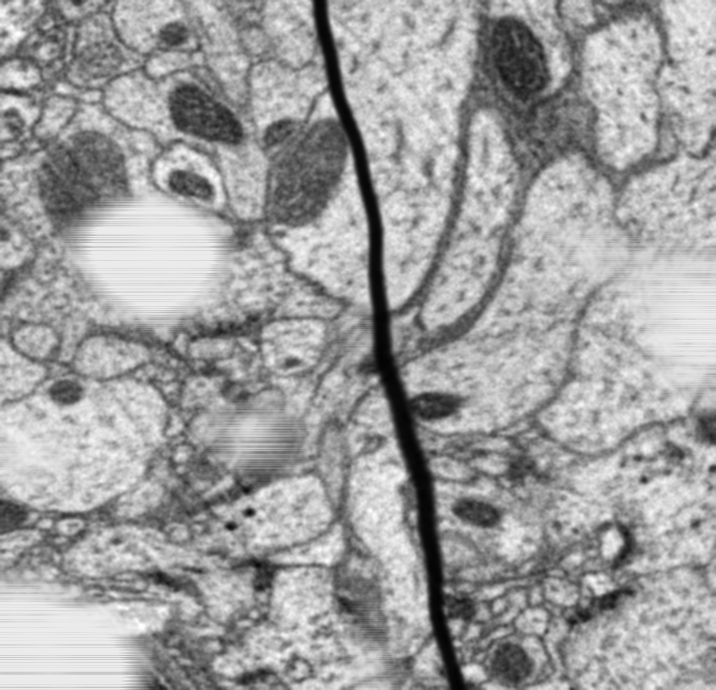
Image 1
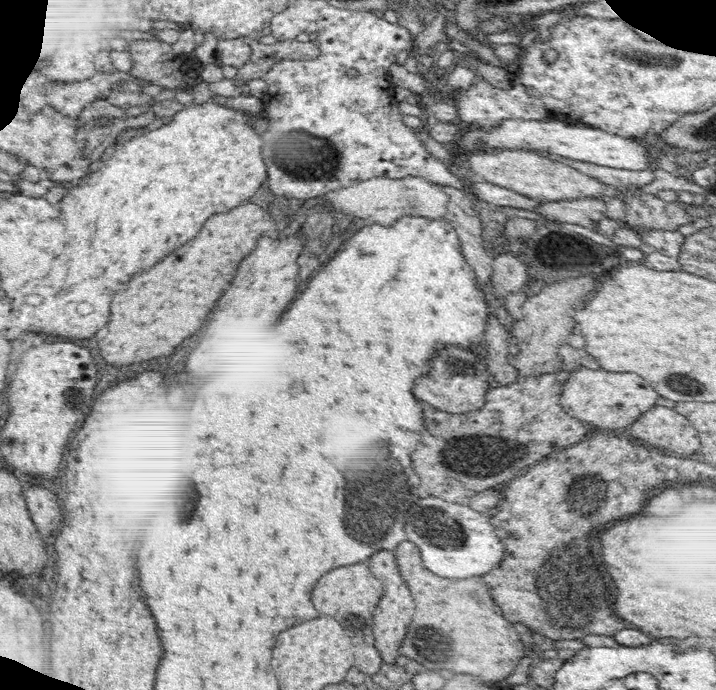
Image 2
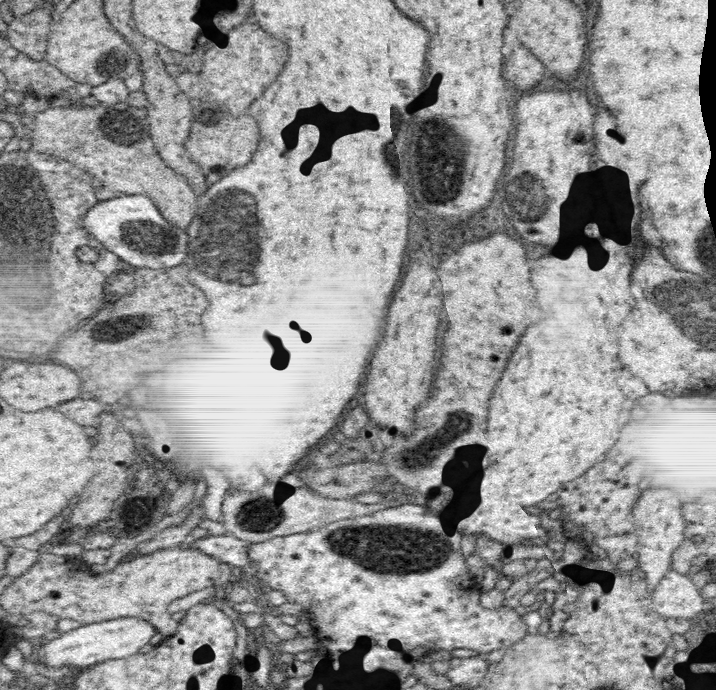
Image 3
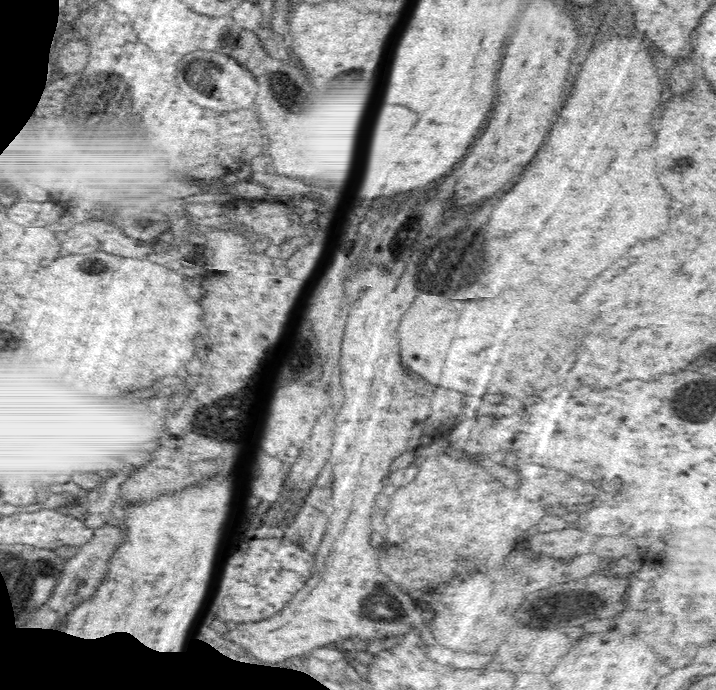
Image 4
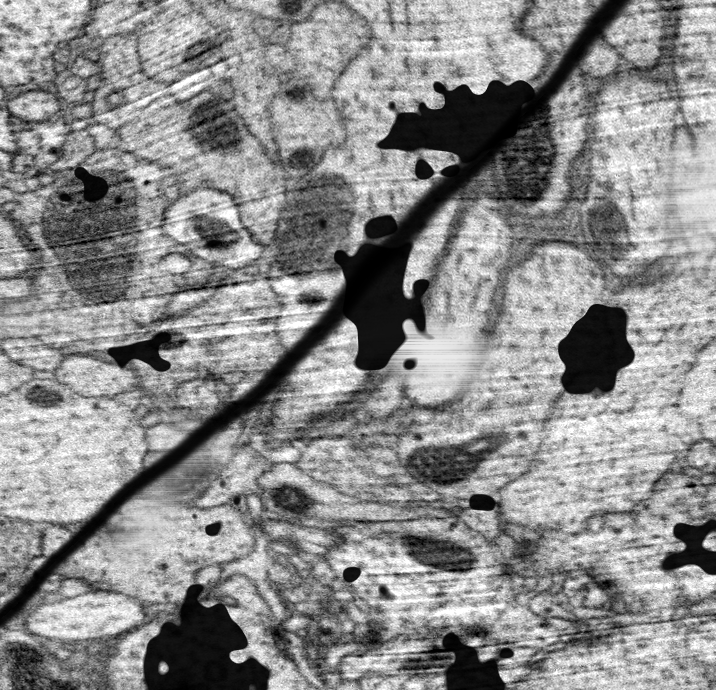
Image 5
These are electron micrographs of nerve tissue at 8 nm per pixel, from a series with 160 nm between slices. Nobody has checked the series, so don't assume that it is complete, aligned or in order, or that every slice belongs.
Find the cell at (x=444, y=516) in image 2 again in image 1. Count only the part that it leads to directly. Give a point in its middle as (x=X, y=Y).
(x=208, y=191)

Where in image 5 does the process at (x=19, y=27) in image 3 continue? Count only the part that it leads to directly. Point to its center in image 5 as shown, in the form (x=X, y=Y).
(x=119, y=68)

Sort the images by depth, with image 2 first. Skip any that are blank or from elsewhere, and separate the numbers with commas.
2, 3, 5, 1, 4

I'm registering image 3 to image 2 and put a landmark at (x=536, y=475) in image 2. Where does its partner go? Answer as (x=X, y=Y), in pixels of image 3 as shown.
(x=88, y=310)

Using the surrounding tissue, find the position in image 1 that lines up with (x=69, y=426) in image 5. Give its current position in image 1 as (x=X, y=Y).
(x=96, y=423)

